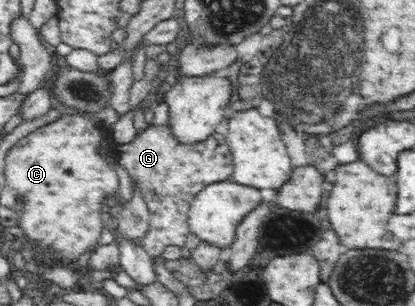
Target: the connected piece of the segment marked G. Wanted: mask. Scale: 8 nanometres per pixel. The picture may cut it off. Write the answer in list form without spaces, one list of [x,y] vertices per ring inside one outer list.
[[[150,124],[139,136],[136,134],[132,143],[121,145],[119,164],[120,167],[128,171],[132,181],[136,181],[140,189],[142,189],[145,202],[148,209],[150,209],[149,229],[146,230],[142,238],[141,246],[144,247],[144,250],[152,260],[162,256],[166,246],[184,247],[184,243],[190,238],[188,211],[192,201],[210,184],[230,180],[233,173],[233,159],[225,136],[215,133],[205,142],[184,145],[174,139],[172,129],[170,129],[168,124],[160,125],[160,127]]]

